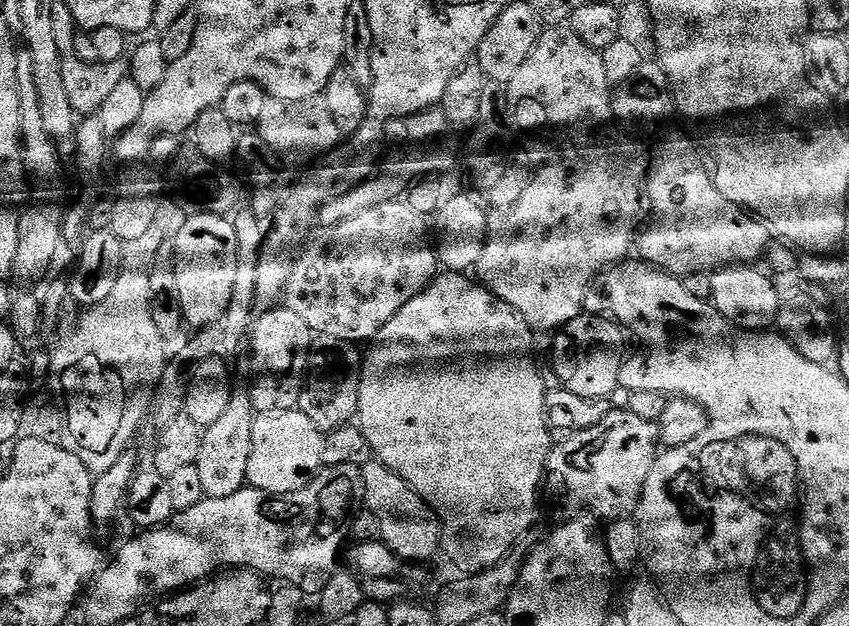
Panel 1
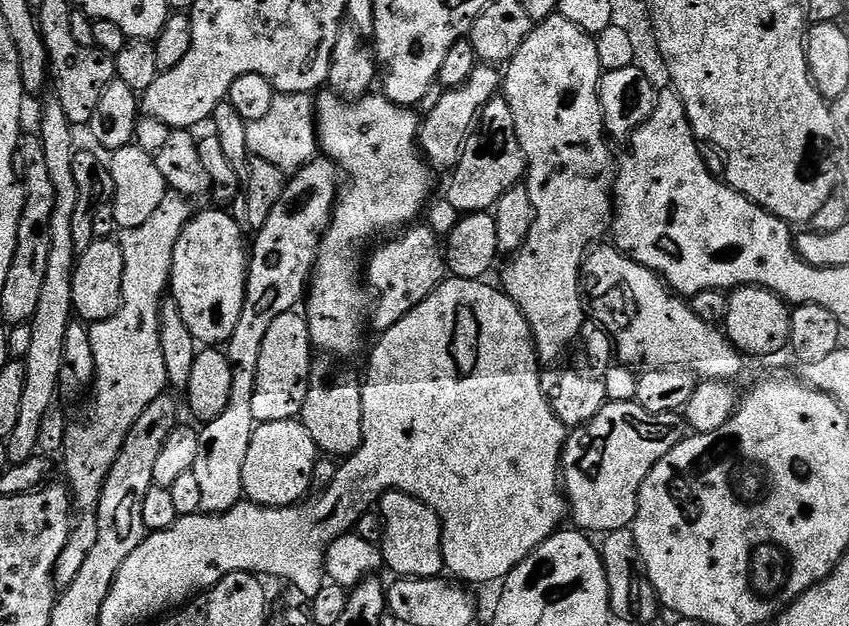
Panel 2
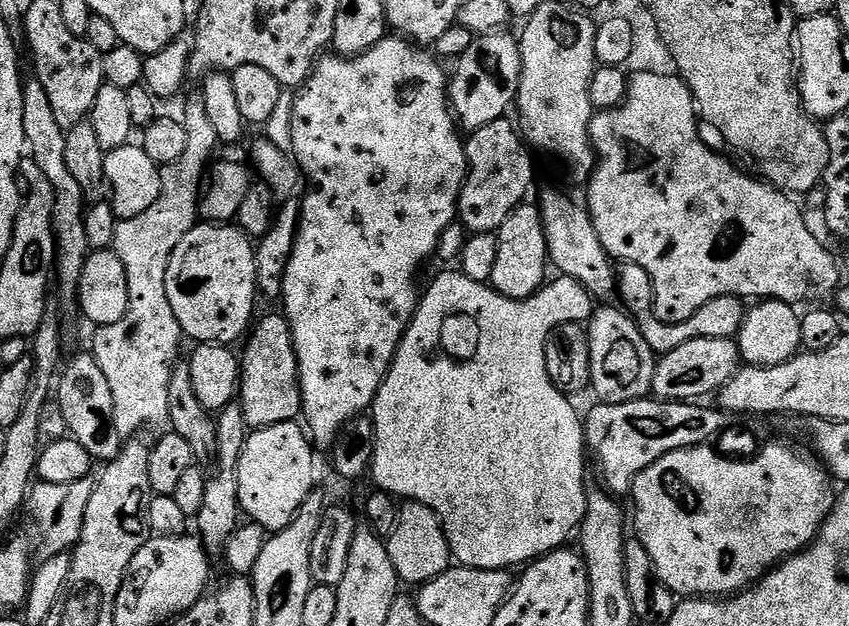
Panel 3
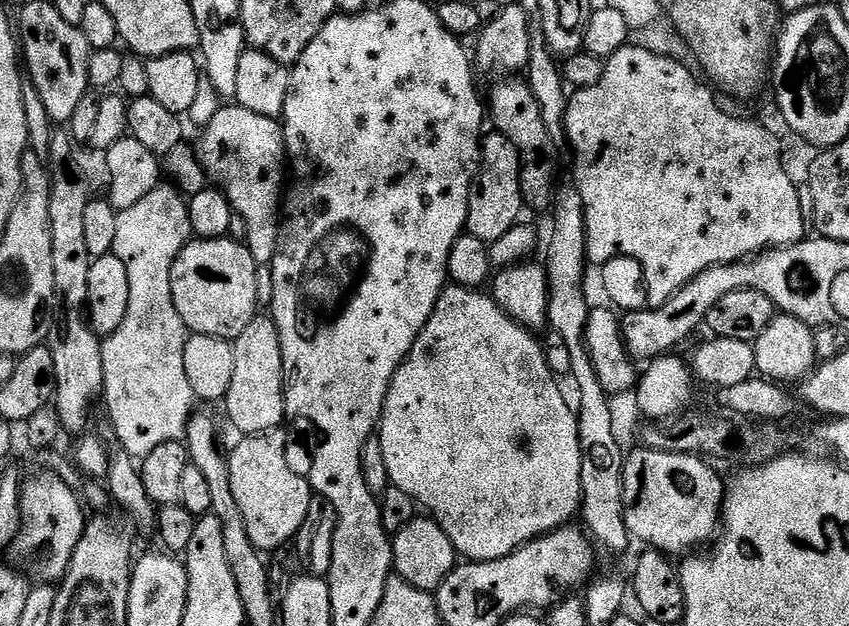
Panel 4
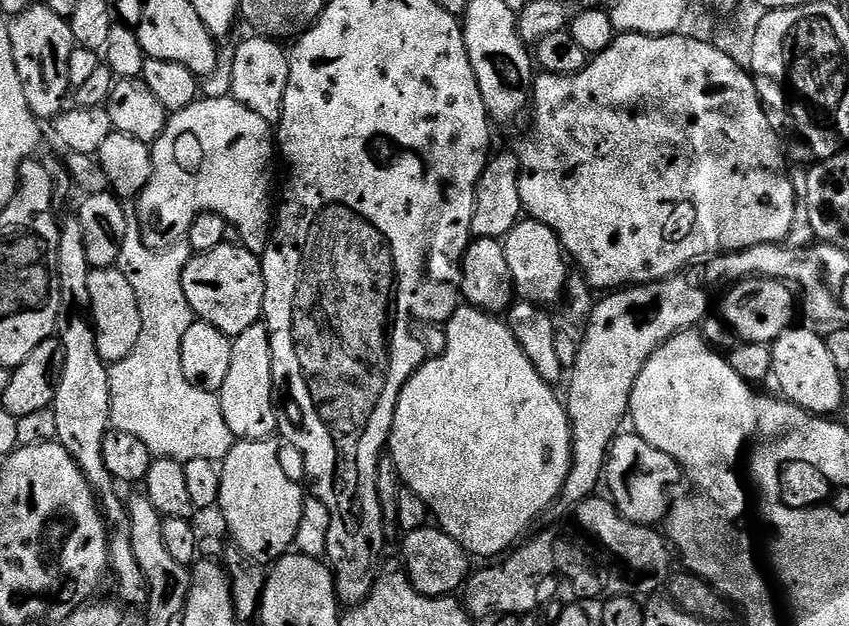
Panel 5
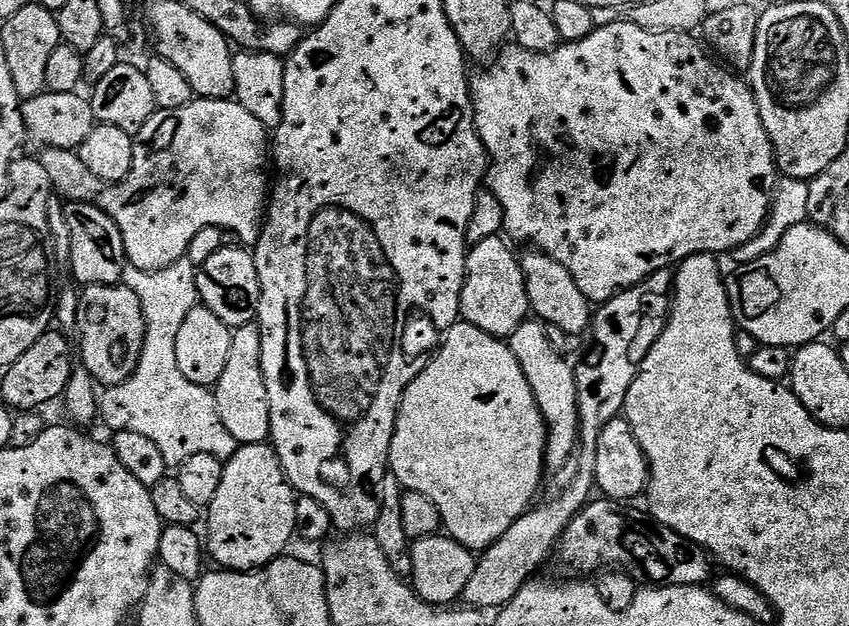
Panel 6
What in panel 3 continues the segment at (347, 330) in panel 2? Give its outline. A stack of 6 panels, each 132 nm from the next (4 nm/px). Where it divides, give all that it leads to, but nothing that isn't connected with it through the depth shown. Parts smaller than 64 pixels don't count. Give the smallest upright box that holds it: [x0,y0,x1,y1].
[282,34,469,449]

